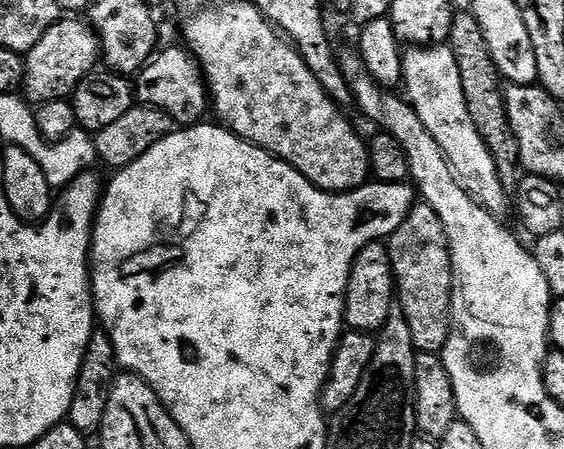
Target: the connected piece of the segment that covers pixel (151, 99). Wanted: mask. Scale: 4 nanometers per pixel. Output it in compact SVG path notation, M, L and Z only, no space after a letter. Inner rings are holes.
M186 48L163 49L139 70L133 81L135 99L140 106L160 109L179 127L198 125L209 113L209 90L198 62Z

